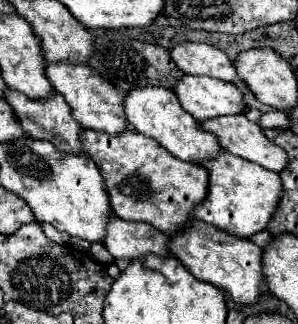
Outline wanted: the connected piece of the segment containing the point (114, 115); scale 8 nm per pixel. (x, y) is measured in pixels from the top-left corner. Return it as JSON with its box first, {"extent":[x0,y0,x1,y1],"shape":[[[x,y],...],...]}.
{"extent":[46,63,128,135],"shape":[[[50,63],[46,67],[46,77],[52,83],[54,91],[60,93],[66,103],[72,109],[74,119],[84,125],[86,129],[94,129],[94,131],[102,131],[108,135],[120,135],[124,131],[128,131],[128,119],[124,113],[124,95],[104,77],[100,77],[100,73],[96,73],[96,69],[88,67],[88,65],[70,65],[70,63]]]}

